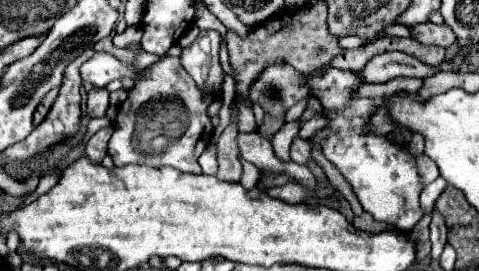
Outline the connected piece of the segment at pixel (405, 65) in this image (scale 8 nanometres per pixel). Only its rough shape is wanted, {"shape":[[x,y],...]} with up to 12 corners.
{"shape":[[406,53],[376,55],[358,73],[364,83],[426,77],[460,67],[462,57],[440,67]]}

